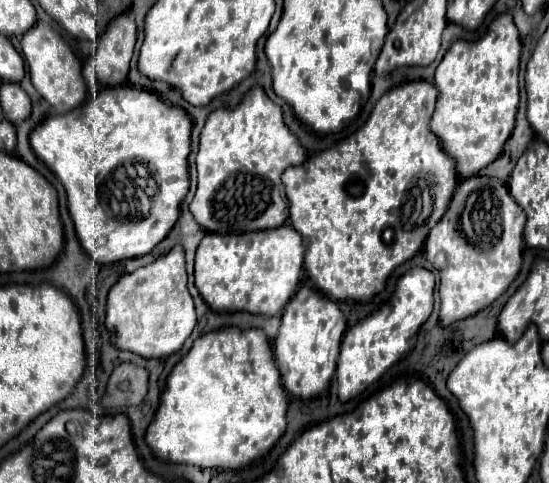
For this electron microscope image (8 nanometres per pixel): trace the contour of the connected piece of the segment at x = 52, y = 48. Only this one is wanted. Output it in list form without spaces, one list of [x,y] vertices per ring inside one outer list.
[[[36,24],[32,30],[28,30],[24,34],[22,52],[24,52],[24,58],[28,62],[32,86],[52,106],[52,110],[56,114],[66,114],[84,102],[88,84],[82,76],[82,70],[80,70],[76,56],[70,52],[68,44],[60,38],[58,32],[54,32],[50,26]]]

